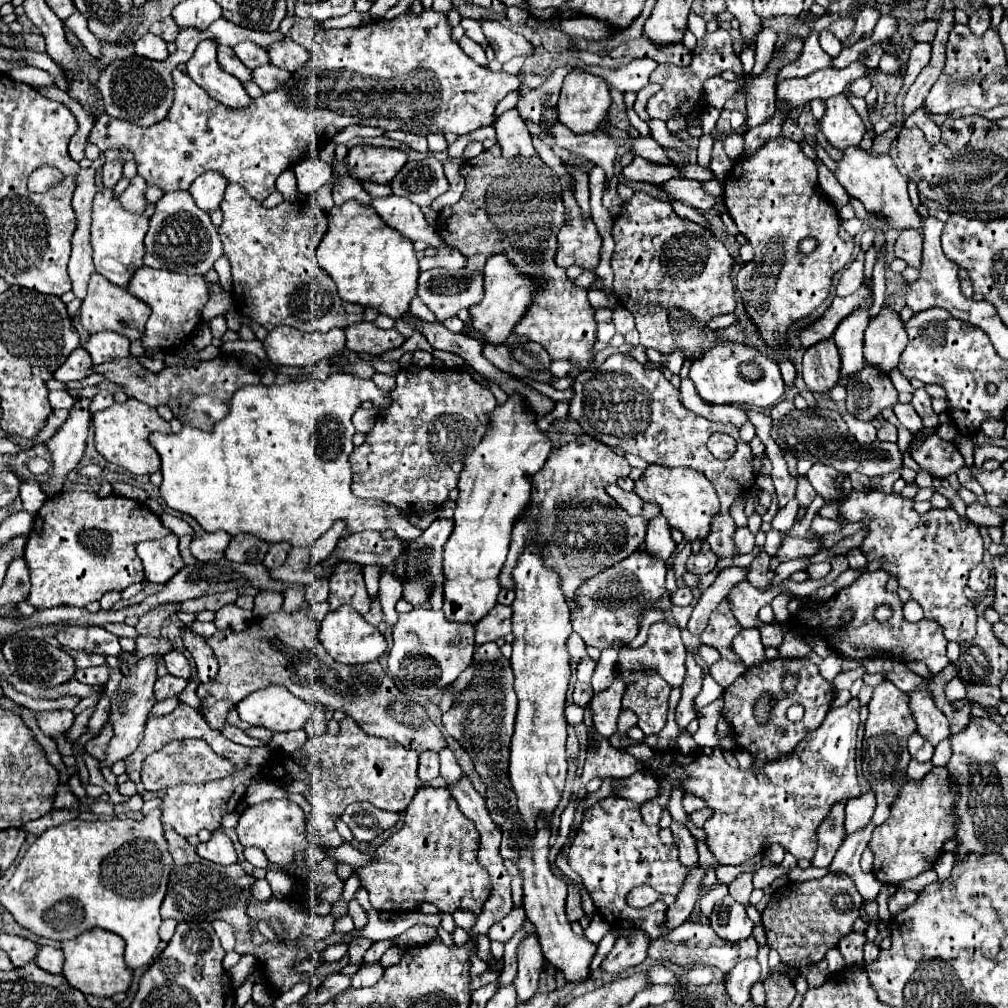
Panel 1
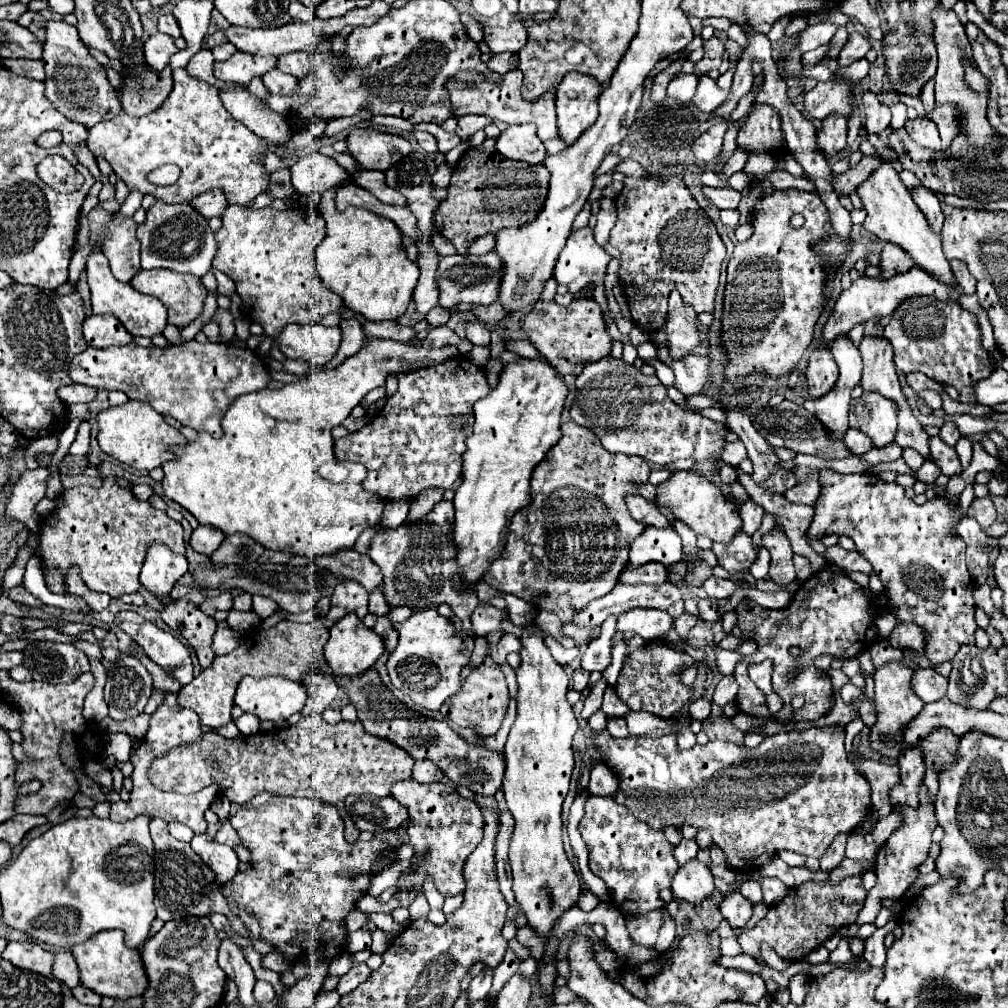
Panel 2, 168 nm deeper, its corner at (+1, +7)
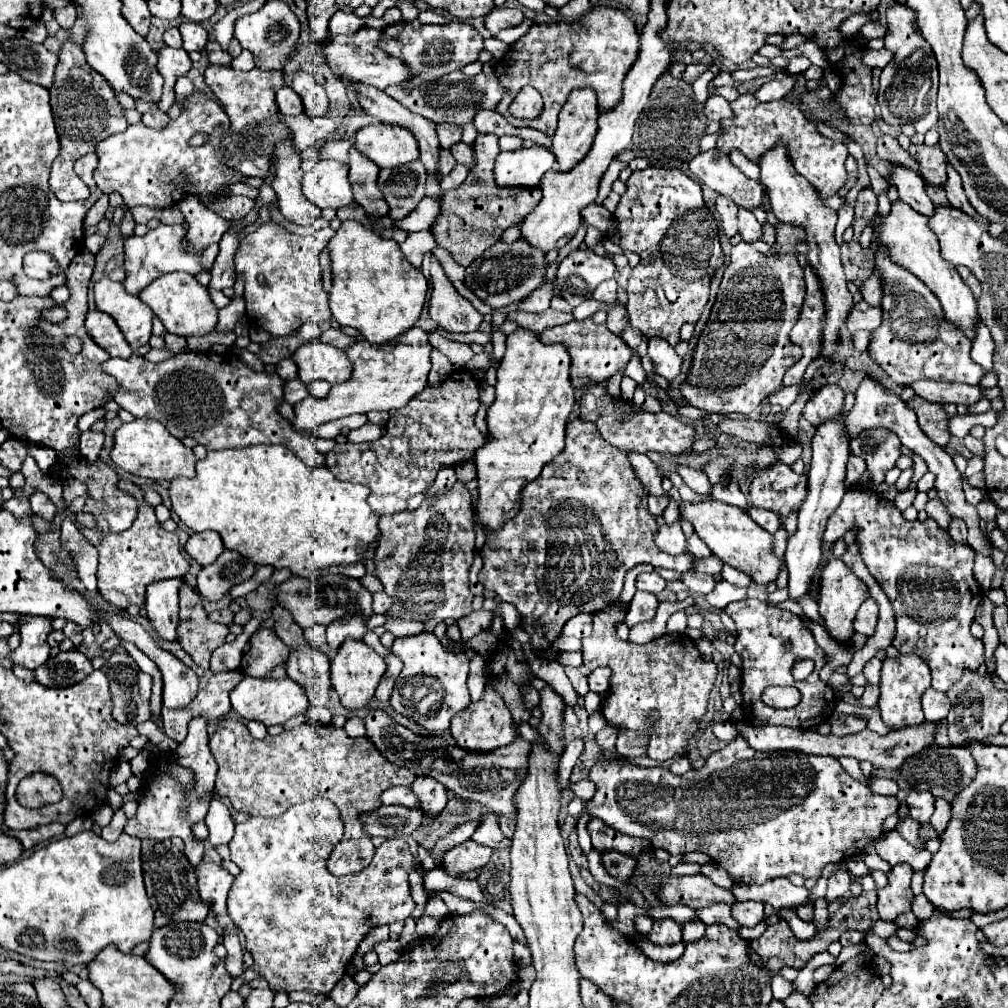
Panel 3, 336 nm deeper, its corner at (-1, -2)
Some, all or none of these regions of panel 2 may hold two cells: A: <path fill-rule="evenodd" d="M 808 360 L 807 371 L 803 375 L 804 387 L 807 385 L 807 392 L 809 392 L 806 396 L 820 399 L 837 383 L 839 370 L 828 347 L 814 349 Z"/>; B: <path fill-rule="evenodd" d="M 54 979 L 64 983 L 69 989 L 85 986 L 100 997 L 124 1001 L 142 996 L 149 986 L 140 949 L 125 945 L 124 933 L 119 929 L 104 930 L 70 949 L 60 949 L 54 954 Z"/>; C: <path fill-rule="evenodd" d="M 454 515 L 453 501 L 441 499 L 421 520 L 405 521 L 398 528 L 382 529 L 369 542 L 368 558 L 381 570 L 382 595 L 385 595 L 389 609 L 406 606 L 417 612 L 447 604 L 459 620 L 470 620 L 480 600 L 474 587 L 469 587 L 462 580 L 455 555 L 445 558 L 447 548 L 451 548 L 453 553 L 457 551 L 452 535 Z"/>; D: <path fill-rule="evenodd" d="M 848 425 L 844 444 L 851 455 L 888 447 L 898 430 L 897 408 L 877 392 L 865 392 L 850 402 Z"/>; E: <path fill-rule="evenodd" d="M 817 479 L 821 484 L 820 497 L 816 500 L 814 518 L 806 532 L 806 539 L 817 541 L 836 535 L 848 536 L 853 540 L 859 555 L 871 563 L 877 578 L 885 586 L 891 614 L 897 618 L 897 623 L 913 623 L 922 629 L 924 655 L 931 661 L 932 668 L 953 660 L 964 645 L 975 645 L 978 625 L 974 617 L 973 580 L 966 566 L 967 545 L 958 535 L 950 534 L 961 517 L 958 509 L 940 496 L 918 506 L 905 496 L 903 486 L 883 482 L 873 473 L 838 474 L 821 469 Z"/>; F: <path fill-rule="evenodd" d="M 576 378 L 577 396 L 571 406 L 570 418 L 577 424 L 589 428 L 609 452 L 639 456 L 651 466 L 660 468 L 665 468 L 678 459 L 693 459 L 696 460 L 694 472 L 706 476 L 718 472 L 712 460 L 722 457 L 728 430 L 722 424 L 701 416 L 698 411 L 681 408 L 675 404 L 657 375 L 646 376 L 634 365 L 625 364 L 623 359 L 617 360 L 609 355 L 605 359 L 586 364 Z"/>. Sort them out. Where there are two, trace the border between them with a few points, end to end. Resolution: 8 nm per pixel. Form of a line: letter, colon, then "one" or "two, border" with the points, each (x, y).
A: one
B: two, border (70, 949), (77, 964), (79, 979), (82, 985)
C: one
D: two, border (849, 429), (853, 428), (862, 431), (870, 439), (873, 446)
E: one
F: one

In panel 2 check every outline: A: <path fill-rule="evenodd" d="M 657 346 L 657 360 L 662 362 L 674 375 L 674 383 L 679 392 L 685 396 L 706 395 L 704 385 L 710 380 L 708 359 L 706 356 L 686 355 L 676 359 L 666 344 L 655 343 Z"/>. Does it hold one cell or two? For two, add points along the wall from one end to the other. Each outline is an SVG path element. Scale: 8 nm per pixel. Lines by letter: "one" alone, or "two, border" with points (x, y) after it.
A: one

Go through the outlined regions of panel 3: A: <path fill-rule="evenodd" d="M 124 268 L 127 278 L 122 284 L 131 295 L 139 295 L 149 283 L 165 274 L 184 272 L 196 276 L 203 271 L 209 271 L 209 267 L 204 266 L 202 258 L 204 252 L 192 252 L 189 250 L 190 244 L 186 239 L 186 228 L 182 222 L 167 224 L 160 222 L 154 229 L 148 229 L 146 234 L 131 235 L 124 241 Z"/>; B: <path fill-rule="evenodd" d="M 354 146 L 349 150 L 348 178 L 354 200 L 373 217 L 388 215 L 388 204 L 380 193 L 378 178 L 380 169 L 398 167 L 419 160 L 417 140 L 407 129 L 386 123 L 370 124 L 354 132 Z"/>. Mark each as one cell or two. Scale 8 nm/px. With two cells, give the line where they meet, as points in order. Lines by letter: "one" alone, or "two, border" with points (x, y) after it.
A: one
B: two, border (353, 146), (367, 157), (380, 168)

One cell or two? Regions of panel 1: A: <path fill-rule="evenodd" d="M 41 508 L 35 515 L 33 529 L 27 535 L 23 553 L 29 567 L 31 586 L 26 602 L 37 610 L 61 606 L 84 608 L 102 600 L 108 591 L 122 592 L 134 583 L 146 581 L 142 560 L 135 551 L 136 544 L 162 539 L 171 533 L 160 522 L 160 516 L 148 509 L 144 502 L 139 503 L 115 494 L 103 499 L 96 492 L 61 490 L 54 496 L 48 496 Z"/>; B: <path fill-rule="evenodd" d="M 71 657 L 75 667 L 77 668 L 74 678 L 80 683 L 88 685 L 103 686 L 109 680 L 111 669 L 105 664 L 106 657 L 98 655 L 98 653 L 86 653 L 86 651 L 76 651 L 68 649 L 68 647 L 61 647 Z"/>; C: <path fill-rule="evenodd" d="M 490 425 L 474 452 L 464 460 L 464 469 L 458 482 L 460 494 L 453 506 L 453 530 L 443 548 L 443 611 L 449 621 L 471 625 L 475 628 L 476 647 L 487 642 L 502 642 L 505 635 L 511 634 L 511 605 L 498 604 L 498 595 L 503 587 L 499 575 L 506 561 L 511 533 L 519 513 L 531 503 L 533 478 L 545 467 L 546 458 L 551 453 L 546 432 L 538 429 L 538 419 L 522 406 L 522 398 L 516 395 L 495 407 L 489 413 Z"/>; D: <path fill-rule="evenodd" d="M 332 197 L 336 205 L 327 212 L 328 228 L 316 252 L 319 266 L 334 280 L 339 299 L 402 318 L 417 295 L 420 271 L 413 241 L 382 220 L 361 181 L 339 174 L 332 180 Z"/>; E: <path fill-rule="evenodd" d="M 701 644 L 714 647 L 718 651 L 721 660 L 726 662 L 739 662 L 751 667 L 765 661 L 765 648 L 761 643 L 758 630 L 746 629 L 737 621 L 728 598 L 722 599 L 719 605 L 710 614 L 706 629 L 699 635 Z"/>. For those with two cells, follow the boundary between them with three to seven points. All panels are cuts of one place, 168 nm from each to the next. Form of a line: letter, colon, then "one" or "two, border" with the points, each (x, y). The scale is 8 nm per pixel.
A: one
B: two, border (104, 664), (90, 666), (77, 669)
C: two, border (497, 604), (485, 615), (475, 626)
D: two, border (370, 204), (364, 204), (351, 199), (335, 206)
E: two, border (743, 628), (731, 641), (733, 650), (742, 662)

